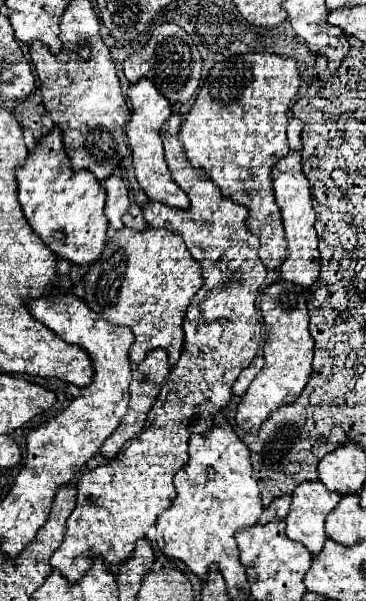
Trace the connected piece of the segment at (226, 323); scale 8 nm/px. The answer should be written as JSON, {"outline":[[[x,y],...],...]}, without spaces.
{"outline":[[[173,111],[173,115],[163,123],[161,127],[161,139],[167,155],[169,171],[173,171],[173,179],[189,197],[187,209],[177,209],[169,205],[161,205],[157,201],[147,201],[143,205],[143,217],[149,223],[149,227],[163,227],[169,231],[177,231],[189,253],[201,263],[203,269],[203,287],[193,297],[185,319],[183,319],[183,331],[185,331],[185,343],[179,361],[171,367],[167,379],[161,385],[161,393],[155,399],[155,405],[147,413],[147,421],[143,431],[123,449],[117,453],[115,459],[111,459],[107,465],[95,467],[93,471],[83,473],[83,477],[77,483],[77,507],[67,519],[67,531],[61,547],[51,557],[51,567],[59,569],[63,577],[67,577],[71,583],[75,583],[83,573],[89,569],[89,563],[93,557],[103,557],[105,565],[115,567],[131,557],[135,549],[135,541],[147,535],[147,529],[155,525],[159,513],[165,509],[167,503],[175,499],[175,487],[173,487],[173,475],[182,469],[188,461],[188,441],[191,433],[205,433],[207,427],[213,425],[213,415],[219,413],[231,399],[231,385],[239,377],[239,373],[251,365],[251,361],[257,355],[259,341],[261,341],[261,323],[257,317],[257,295],[261,289],[261,283],[267,275],[267,269],[259,261],[259,239],[247,229],[247,209],[239,203],[233,203],[229,197],[223,197],[219,187],[211,181],[207,171],[199,171],[189,163],[185,157],[183,145],[177,139],[179,125],[183,121],[183,115],[179,111]]]}

